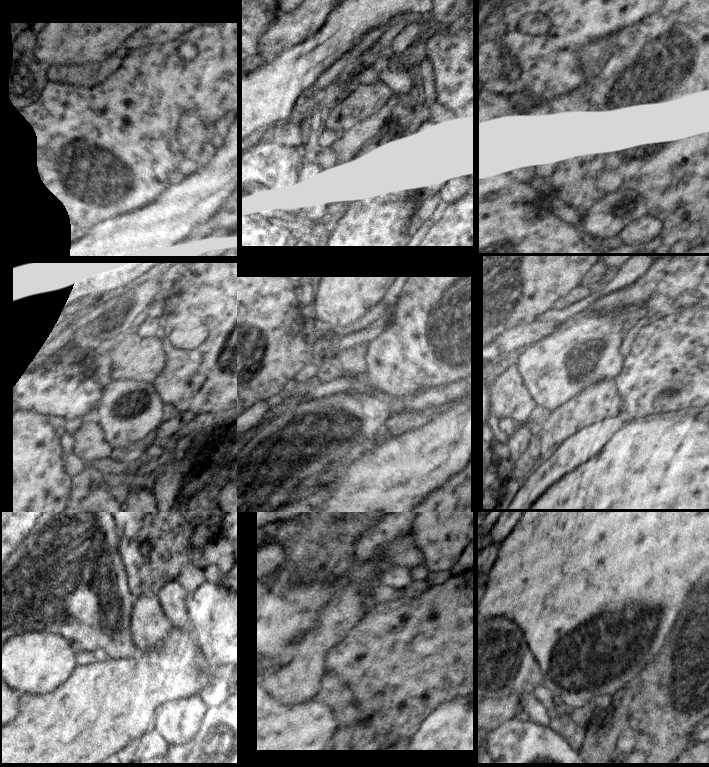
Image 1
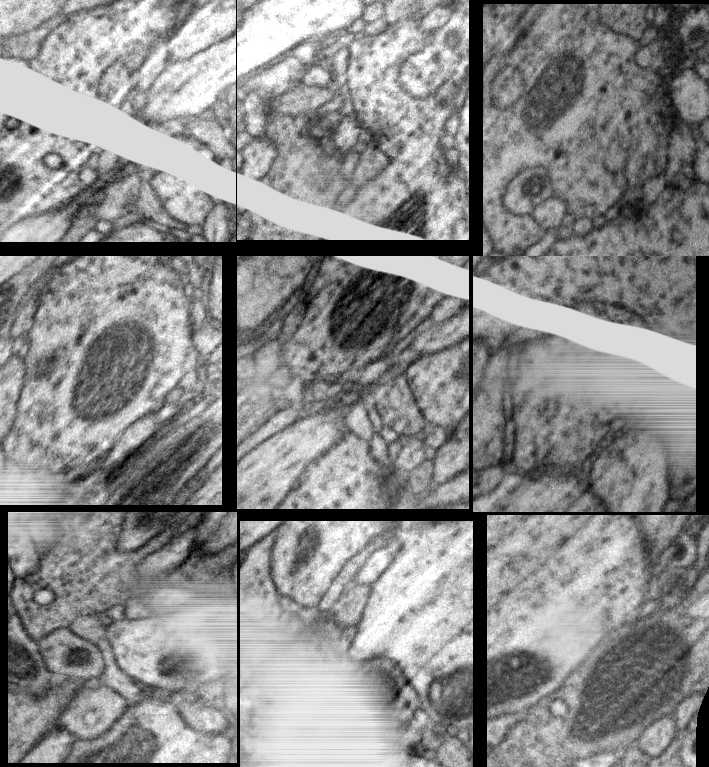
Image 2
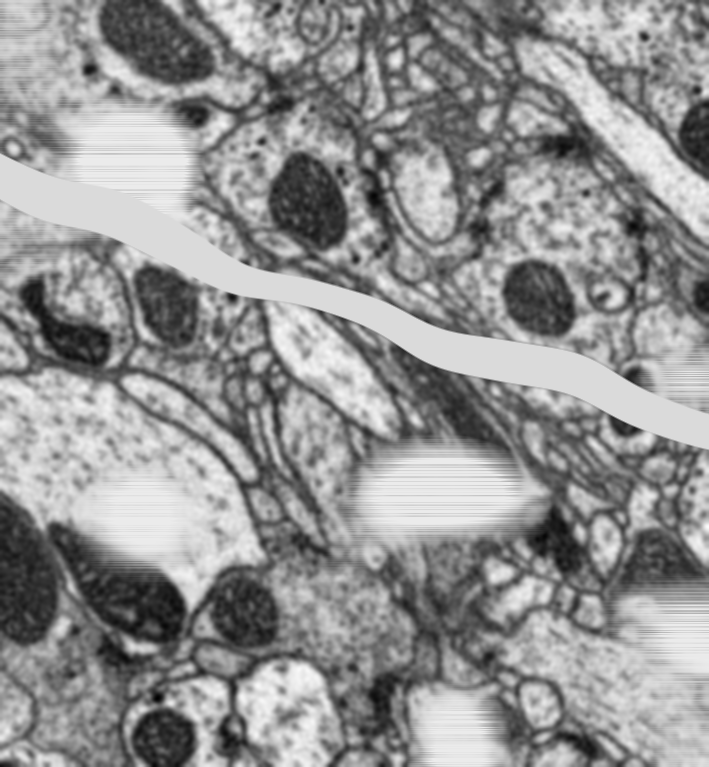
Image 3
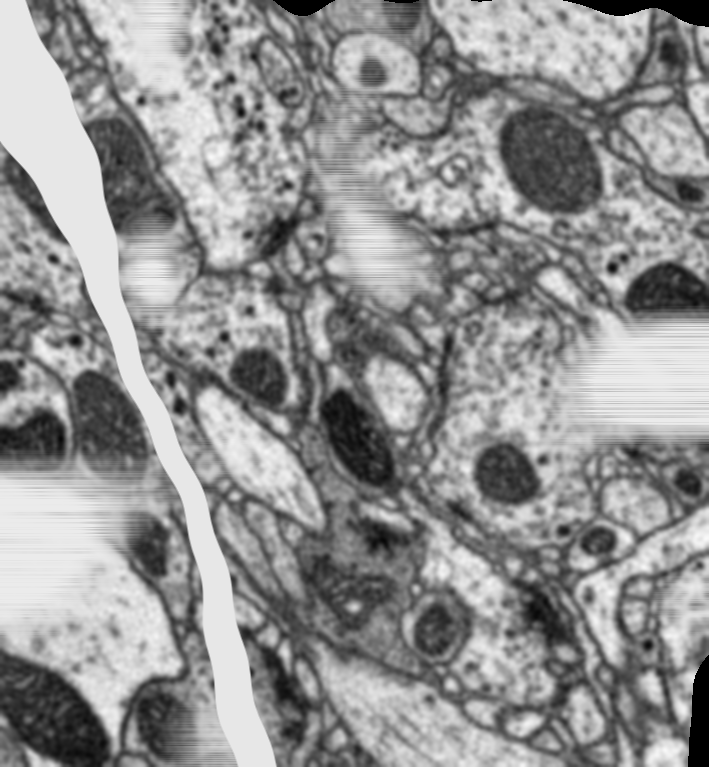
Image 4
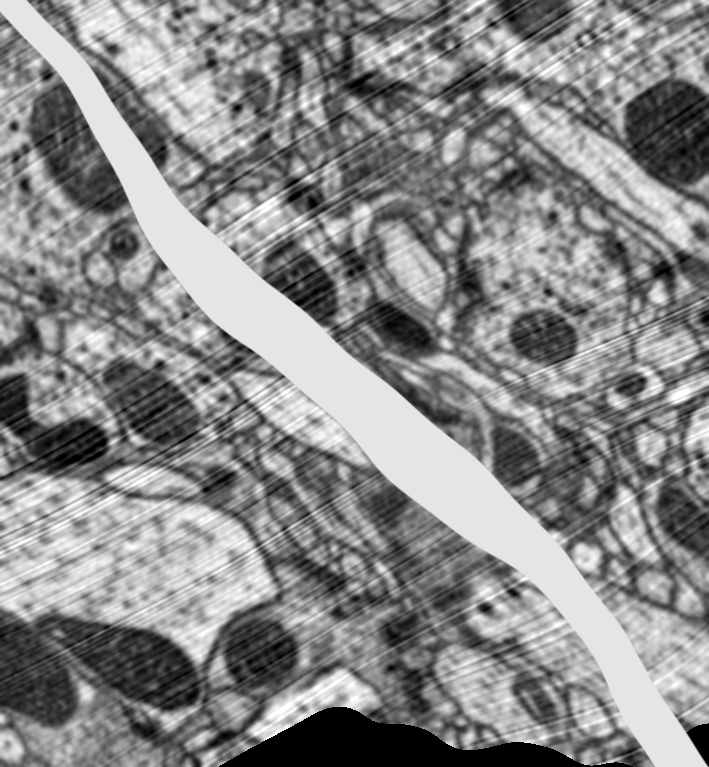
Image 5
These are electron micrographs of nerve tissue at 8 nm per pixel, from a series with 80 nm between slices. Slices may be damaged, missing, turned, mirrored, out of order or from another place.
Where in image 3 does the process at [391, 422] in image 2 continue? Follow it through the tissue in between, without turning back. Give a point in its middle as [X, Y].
[251, 333]

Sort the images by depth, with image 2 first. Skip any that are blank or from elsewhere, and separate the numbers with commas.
2, 1, 3, 5, 4

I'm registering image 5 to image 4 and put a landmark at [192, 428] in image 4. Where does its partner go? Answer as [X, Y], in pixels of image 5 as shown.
[214, 391]

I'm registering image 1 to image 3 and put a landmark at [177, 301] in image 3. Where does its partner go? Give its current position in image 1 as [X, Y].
[580, 356]

